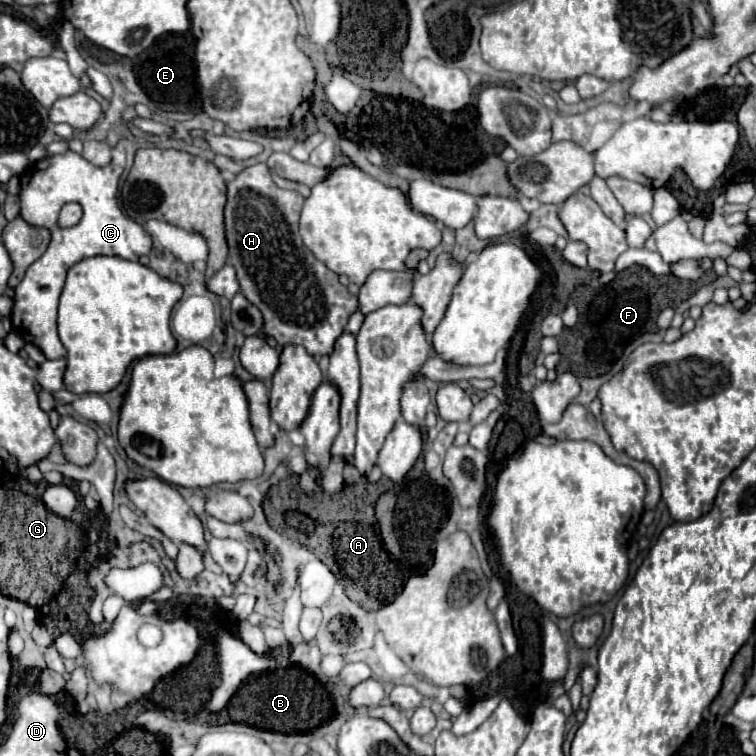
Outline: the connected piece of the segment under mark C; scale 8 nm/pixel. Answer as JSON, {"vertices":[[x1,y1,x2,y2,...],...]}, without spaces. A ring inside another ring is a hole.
{"vertices":[[72,151,44,157,42,161,32,163,20,175,20,217,30,225,48,227,52,231,52,241,46,253,28,267,24,279,18,283,10,319,12,331,18,333,24,341,36,345,46,359,66,357,66,349,56,331,56,313,68,269,78,261,96,255,116,255,128,261,138,261,152,249,152,239,142,229,142,225,134,223,118,209,116,193,120,175,122,167,114,163,106,167,94,167,82,155],[68,201,80,203,84,215,76,227,60,229,58,213]]}

